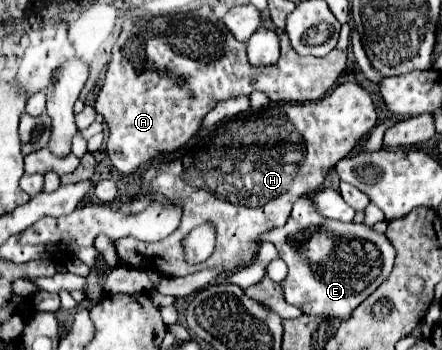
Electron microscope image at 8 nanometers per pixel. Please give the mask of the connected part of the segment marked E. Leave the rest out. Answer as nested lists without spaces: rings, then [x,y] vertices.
[[[308,197],[294,203],[288,223],[260,237],[258,243],[274,243],[280,259],[288,265],[288,275],[280,283],[284,299],[300,307],[306,315],[330,315],[348,319],[352,311],[388,277],[394,265],[394,247],[368,225],[342,223],[320,217]]]

